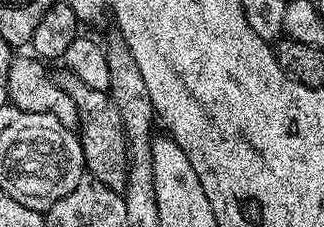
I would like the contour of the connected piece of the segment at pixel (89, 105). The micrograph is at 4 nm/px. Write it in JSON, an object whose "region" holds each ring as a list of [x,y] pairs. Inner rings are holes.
{"region":[[[60,70],[54,73],[53,78],[69,98],[73,98],[73,106],[77,106],[79,122],[77,135],[79,145],[83,151],[83,167],[86,175],[105,182],[114,192],[122,193],[127,186],[127,171],[129,170],[129,158],[127,157],[127,139],[125,138],[125,126],[121,122],[121,114],[110,95],[101,90],[93,90],[93,86],[85,86],[77,74]]]}

